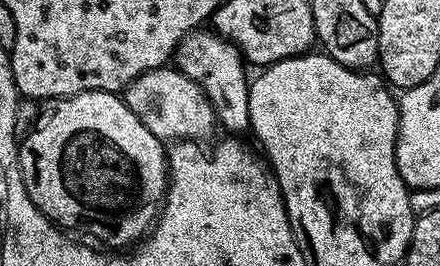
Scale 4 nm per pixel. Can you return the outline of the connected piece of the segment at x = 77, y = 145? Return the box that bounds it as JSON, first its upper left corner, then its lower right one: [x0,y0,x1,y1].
[21,92,169,250]

